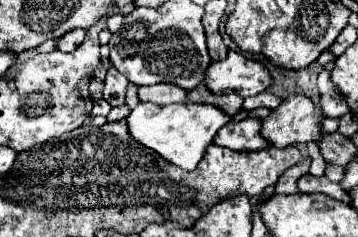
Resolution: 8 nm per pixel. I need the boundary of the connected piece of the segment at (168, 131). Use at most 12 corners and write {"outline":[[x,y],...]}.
{"outline":[[139,102],[137,142],[197,168],[231,116],[211,104]]}

